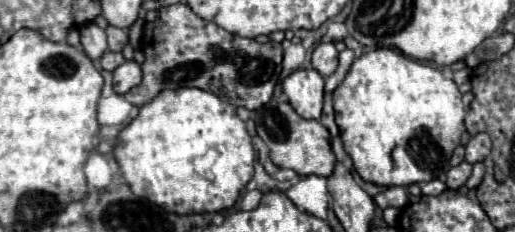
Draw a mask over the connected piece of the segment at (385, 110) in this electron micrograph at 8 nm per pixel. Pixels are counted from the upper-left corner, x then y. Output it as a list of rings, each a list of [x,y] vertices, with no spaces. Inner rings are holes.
[[[377,48],[359,56],[345,80],[333,92],[335,104],[335,122],[341,132],[345,152],[351,156],[357,174],[365,182],[377,186],[409,186],[419,182],[429,182],[441,178],[449,170],[449,160],[465,132],[465,106],[462,96],[471,90],[471,70],[459,62],[455,70],[442,69],[433,62],[417,61],[391,48]],[[399,146],[399,154],[391,154]]]

